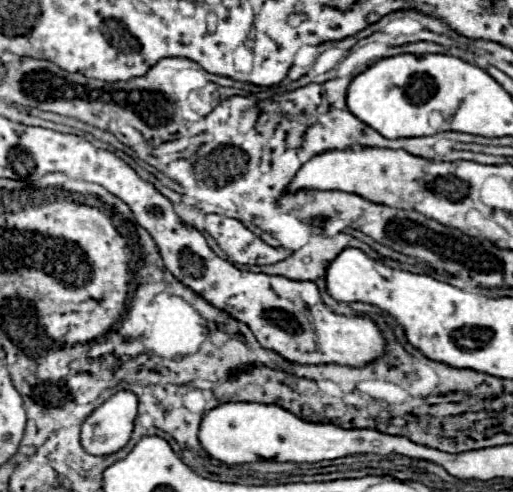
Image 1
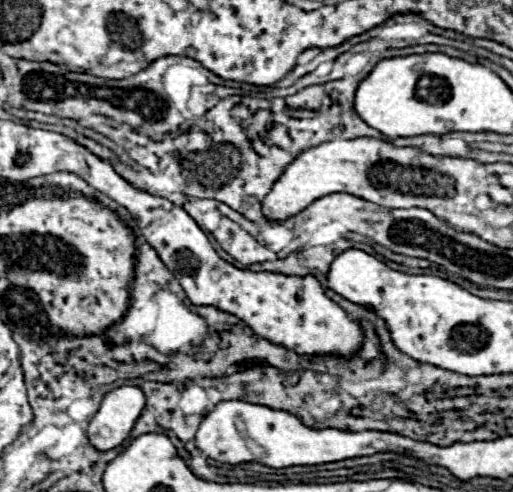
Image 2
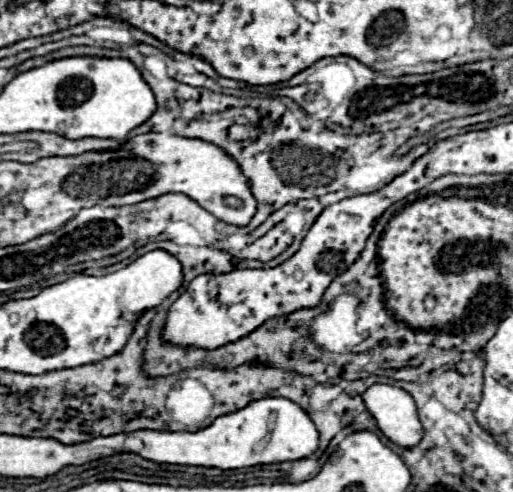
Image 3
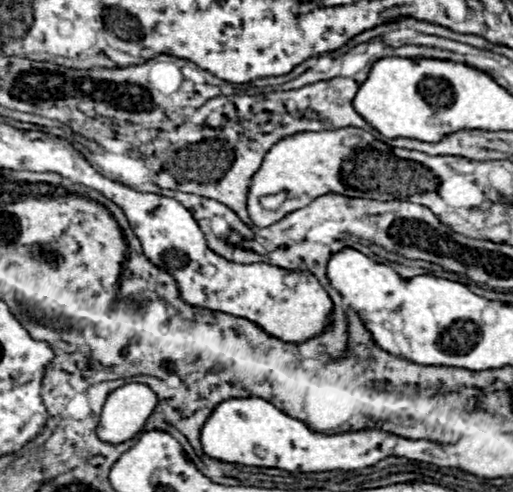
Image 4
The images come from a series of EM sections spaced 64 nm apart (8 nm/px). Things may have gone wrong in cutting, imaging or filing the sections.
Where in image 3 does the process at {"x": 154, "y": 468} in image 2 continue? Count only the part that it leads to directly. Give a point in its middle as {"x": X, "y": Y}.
{"x": 361, "y": 477}

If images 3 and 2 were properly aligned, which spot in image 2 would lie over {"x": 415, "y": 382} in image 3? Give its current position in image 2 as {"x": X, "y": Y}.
{"x": 97, "y": 382}

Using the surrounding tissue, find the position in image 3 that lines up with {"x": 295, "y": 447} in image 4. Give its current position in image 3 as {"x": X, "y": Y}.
{"x": 223, "y": 445}

